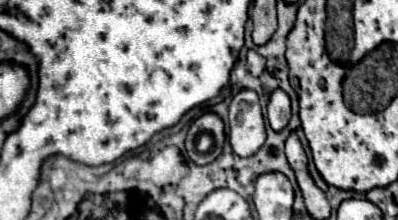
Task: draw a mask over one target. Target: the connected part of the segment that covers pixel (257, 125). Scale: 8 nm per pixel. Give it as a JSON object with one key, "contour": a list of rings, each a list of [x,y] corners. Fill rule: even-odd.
{"contour":[[[241,89],[229,105],[229,141],[237,155],[249,157],[265,141],[265,123],[257,93]]]}

